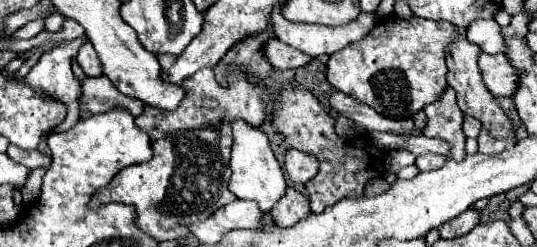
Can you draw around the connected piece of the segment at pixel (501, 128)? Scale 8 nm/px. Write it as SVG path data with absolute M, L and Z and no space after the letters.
M457 29L455 39L451 39L451 43L447 45L447 57L445 57L447 67L449 67L447 83L457 91L457 103L459 103L459 107L465 115L477 117L483 123L483 127L487 127L491 131L491 135L505 137L511 131L511 121L509 121L507 115L503 115L501 107L497 107L493 95L483 85L483 79L481 79L481 73L479 73L479 67L477 67L477 55L479 53L481 53L479 47L469 43L469 39L465 37L465 31Z

